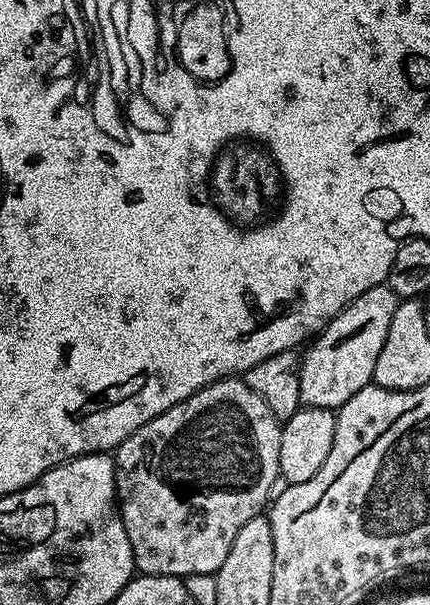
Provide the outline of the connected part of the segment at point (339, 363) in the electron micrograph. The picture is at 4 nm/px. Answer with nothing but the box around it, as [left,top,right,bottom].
[300,284,399,411]

